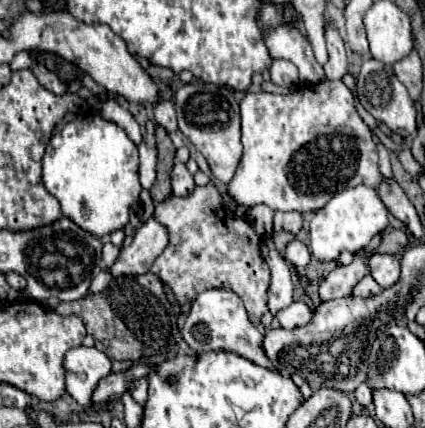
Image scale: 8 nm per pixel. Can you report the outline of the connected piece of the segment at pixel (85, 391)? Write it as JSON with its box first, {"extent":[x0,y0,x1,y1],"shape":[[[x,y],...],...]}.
{"extent":[66,347,112,407],"shape":[[[74,347],[66,353],[66,391],[82,407],[92,405],[92,391],[96,383],[112,373],[112,361],[96,347]]]}

